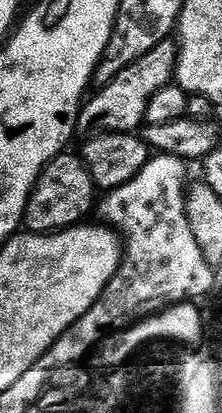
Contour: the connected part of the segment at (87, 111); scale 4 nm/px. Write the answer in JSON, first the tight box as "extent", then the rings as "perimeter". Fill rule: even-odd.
{"extent":[77,42,176,134],"perimeter":[[[164,42],[158,44],[148,56],[136,61],[134,66],[117,73],[110,84],[104,85],[99,90],[101,92],[82,105],[77,121],[78,127],[87,131],[87,134],[104,131],[136,131],[144,123],[147,99],[150,101],[156,93],[172,83],[176,55],[176,45]]]}

